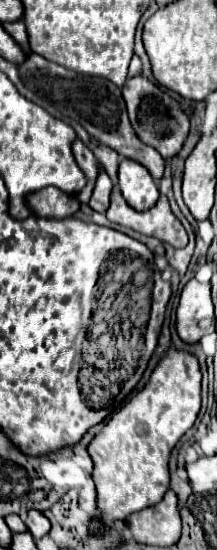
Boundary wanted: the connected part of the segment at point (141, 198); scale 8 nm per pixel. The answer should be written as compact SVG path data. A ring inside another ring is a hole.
M123 159L119 165L119 189L127 203L137 211L149 209L159 197L159 187L153 177L149 177L149 171L129 159Z

